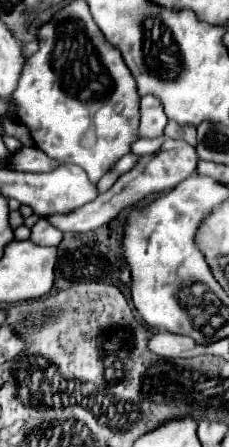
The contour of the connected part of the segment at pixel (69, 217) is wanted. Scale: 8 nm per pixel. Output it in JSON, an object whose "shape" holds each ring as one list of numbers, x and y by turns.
{"shape":[[166,139,160,147,158,153,154,155,146,155,140,157,140,161,128,171,124,173,106,193,98,195,94,201,66,213,66,215,46,215,42,219,46,219,52,227,60,229,62,233,66,231,92,231,98,229,102,225,106,225,112,217,116,217,120,211,124,211,126,207,132,207,134,203,142,201,146,195,152,193,160,193,160,191,168,191,172,187,176,187,180,181,184,181,186,177,190,177,196,169,198,157,196,157,196,149,190,147,186,141,176,141,176,139]]}

